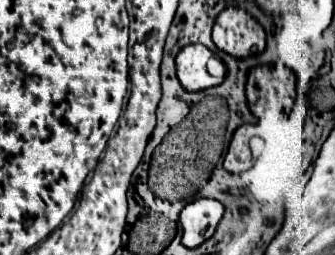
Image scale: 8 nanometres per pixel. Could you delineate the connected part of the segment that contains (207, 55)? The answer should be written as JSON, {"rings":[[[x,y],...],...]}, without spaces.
{"rings":[[[187,45],[179,51],[175,69],[177,69],[177,79],[183,85],[183,89],[189,89],[189,93],[195,91],[205,91],[213,85],[219,85],[221,79],[211,77],[207,73],[207,61],[213,57],[213,53],[205,45]]]}

